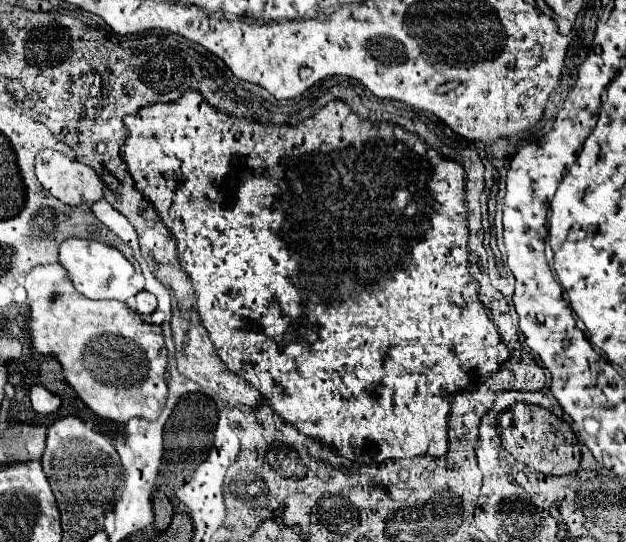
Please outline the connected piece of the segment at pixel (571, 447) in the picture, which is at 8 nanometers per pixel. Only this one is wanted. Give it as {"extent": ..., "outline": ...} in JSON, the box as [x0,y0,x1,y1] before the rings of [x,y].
{"extent":[497,404,581,476],"outline":[[[513,404],[503,414],[499,414],[497,434],[503,442],[503,448],[513,454],[521,464],[543,472],[547,476],[565,476],[579,468],[581,462],[581,446],[571,426],[551,414],[547,408],[537,404]]]}

